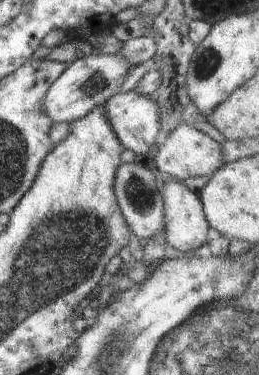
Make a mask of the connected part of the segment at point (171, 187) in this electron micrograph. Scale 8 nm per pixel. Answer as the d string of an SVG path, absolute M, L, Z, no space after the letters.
M161 176L163 193L163 219L166 244L181 252L197 251L209 242L210 225L205 219L202 201L198 193L192 192L178 183Z

